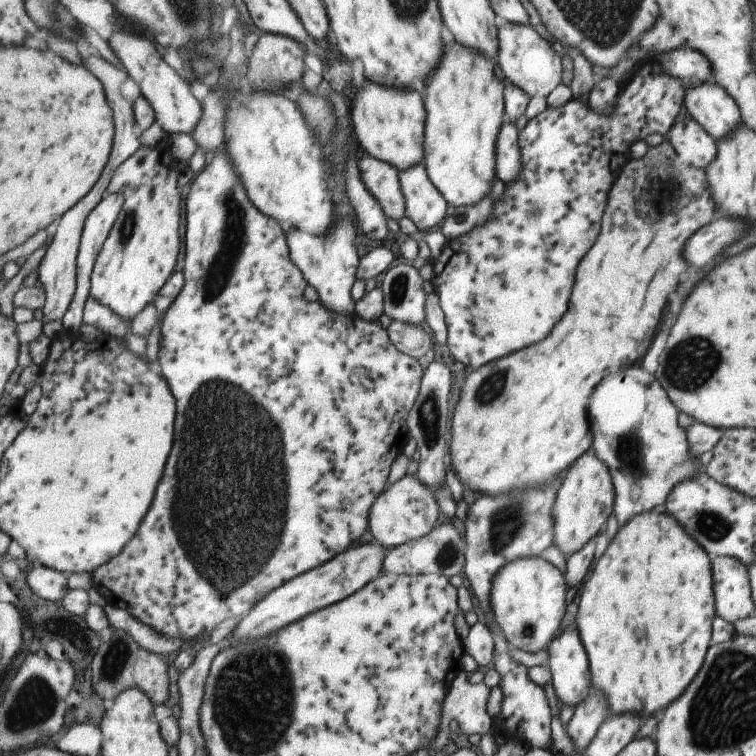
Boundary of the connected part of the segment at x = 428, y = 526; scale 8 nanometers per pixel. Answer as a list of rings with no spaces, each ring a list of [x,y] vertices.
[[[406,474],[399,482],[384,490],[373,505],[370,517],[370,532],[388,550],[427,536],[436,528],[441,518],[440,503],[436,492],[416,474]]]

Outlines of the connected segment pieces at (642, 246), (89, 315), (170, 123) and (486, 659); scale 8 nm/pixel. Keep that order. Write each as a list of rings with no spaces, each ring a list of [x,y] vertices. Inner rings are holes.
[[[667,139],[659,146],[651,147],[644,157],[633,159],[624,166],[611,189],[611,202],[607,205],[603,218],[601,238],[585,256],[585,262],[581,262],[581,270],[577,272],[577,286],[573,290],[573,302],[569,304],[569,314],[561,320],[561,326],[557,326],[557,330],[553,330],[545,342],[505,356],[501,362],[490,362],[467,376],[459,402],[453,411],[453,442],[449,448],[450,455],[453,456],[452,467],[459,472],[459,481],[472,491],[481,490],[497,496],[509,490],[527,488],[531,484],[548,485],[594,444],[589,416],[589,398],[593,390],[607,374],[621,372],[629,360],[633,366],[649,352],[667,308],[669,294],[677,290],[681,276],[689,268],[683,256],[685,244],[697,228],[713,218],[716,210],[716,203],[703,182],[703,169],[694,167],[693,178],[701,180],[701,192],[693,194],[689,206],[673,216],[663,216],[663,220],[655,224],[637,212],[633,190],[641,166],[673,164],[675,156],[674,146]]]
[[[89,295],[84,306],[84,322],[116,337],[123,337],[132,331],[129,319],[123,318],[93,295]]]
[[[117,30],[111,36],[109,47],[119,58],[120,63],[123,62],[123,68],[153,105],[158,123],[162,124],[169,134],[174,132],[193,134],[203,118],[203,102],[197,100],[197,96],[189,88],[190,84],[179,76],[180,72],[164,59],[161,49],[157,50],[157,46],[151,40],[125,30]]]
[[[478,622],[470,627],[469,634],[463,640],[464,651],[469,654],[479,666],[487,666],[495,656],[496,640],[487,623]]]

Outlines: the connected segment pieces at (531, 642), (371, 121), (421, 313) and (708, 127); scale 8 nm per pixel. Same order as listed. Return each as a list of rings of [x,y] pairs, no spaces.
[[[533,555],[505,565],[493,579],[491,608],[498,629],[515,649],[547,650],[562,632],[561,620],[567,610],[568,584],[562,570],[549,560]]]
[[[365,78],[359,92],[355,94],[353,106],[353,132],[355,141],[362,152],[390,162],[399,171],[411,169],[413,165],[424,162],[424,138],[427,126],[428,112],[421,92],[417,90],[399,90],[385,88]]]
[[[399,264],[386,272],[382,289],[385,312],[391,320],[419,325],[425,320],[425,279],[411,264]]]
[[[713,80],[687,87],[684,104],[690,114],[714,140],[728,135],[740,122],[735,101]]]

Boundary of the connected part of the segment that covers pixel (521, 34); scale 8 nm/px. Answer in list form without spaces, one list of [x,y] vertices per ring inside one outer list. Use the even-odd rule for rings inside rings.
[[[500,21],[498,27],[500,50],[498,63],[508,81],[520,86],[529,96],[530,105],[526,110],[526,118],[534,119],[547,106],[547,96],[561,84],[563,80],[563,66],[561,55],[557,54],[549,42],[543,40],[537,30],[531,25],[522,25]]]

